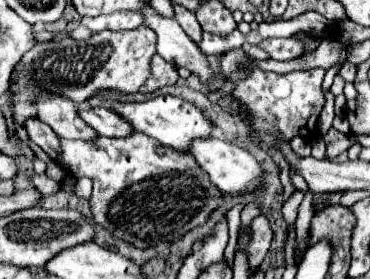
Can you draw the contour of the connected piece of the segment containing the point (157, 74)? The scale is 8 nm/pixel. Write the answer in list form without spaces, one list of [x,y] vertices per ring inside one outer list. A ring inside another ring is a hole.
[[[156,55],[152,59],[152,75],[148,77],[142,93],[152,93],[166,85],[174,85],[174,67],[172,67],[172,63],[168,63]]]

